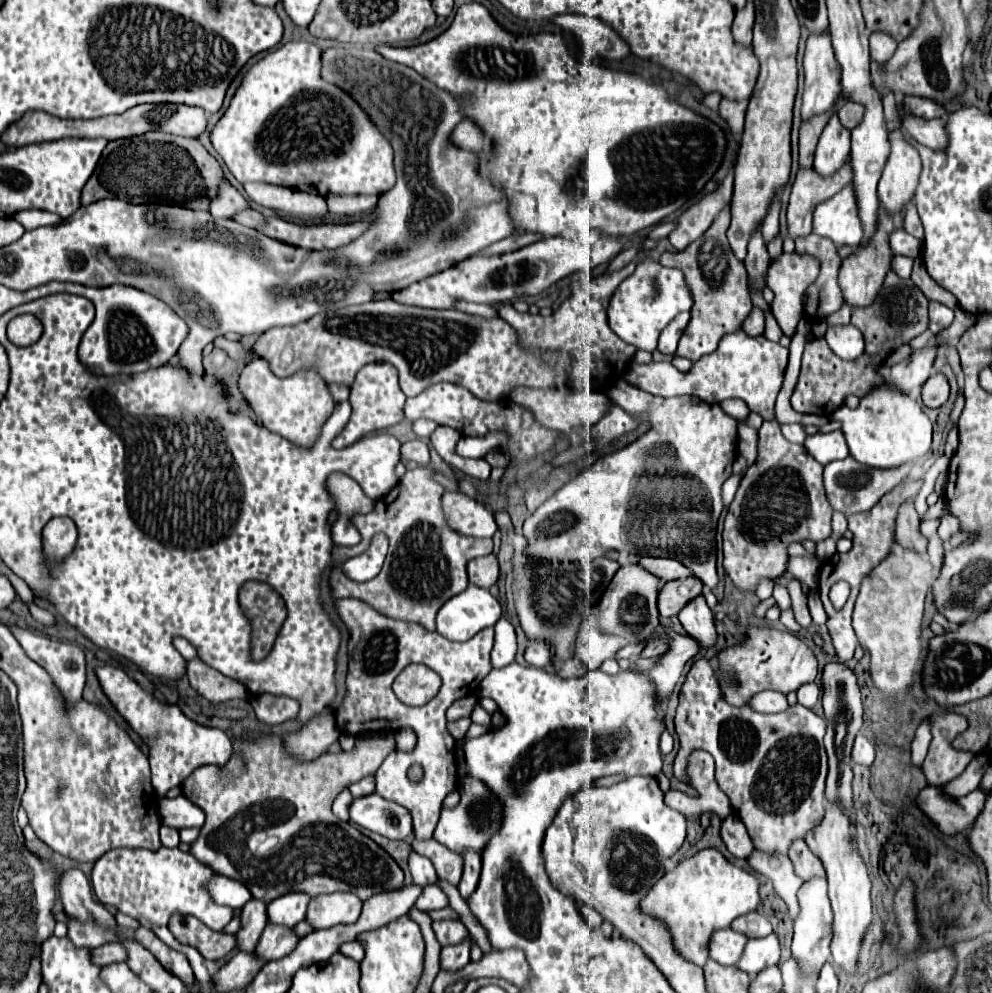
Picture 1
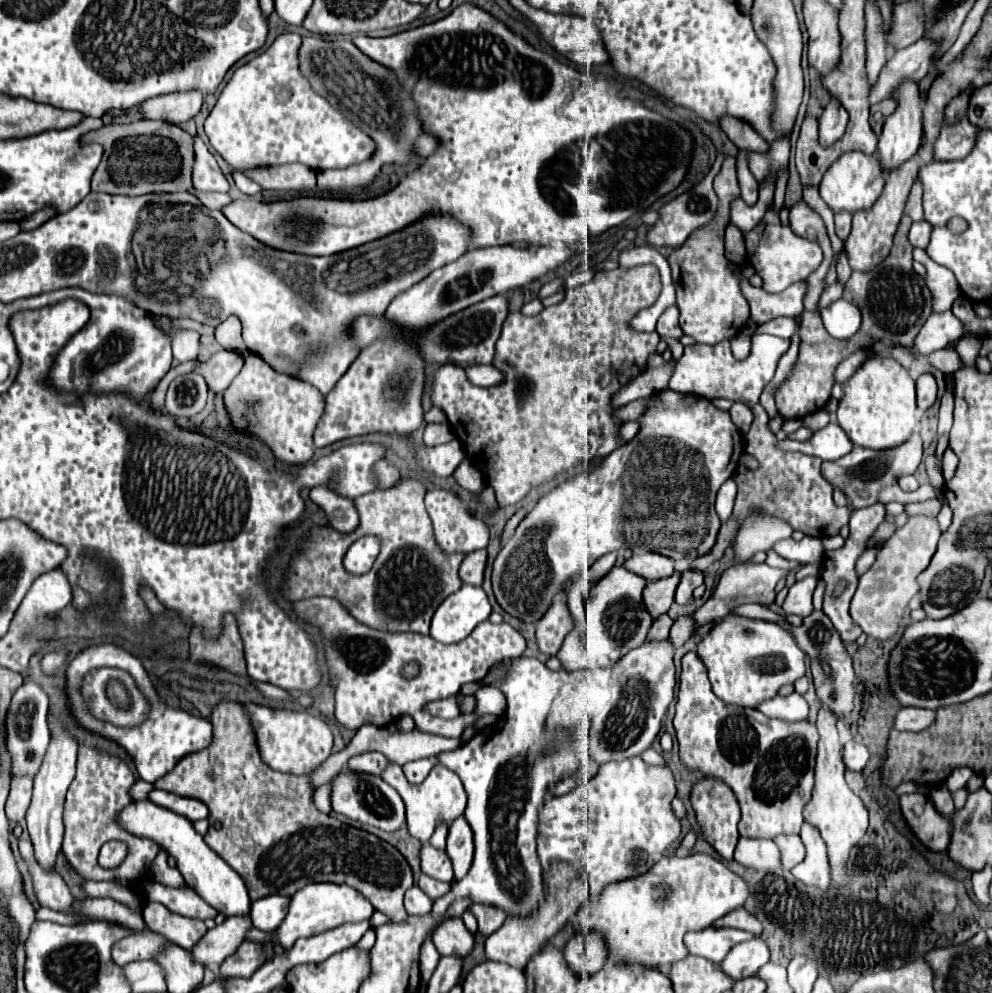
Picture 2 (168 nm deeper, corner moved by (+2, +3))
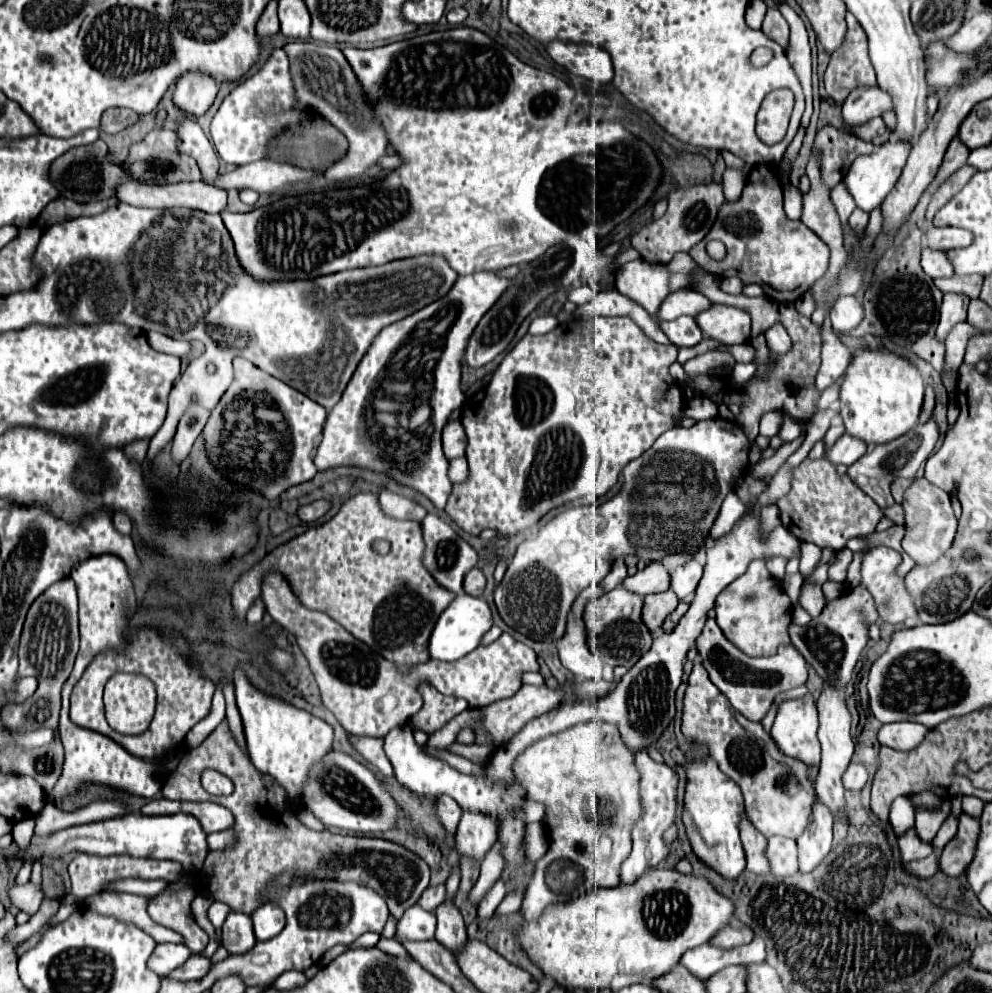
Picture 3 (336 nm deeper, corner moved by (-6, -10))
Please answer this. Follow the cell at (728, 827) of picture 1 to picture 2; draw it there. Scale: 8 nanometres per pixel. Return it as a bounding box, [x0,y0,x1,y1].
[690,776,740,860]

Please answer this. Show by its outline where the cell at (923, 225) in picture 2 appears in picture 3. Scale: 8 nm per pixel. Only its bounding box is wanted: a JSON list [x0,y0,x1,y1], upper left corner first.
[924,227,974,251]

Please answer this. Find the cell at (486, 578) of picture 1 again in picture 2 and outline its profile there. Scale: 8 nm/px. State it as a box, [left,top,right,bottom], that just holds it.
[460,550,486,586]

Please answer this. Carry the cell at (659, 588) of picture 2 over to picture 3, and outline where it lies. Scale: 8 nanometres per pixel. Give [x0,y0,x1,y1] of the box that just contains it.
[642,591,678,633]

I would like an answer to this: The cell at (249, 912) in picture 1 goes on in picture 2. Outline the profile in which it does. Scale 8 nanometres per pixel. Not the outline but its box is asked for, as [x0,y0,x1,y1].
[190,916,250,976]

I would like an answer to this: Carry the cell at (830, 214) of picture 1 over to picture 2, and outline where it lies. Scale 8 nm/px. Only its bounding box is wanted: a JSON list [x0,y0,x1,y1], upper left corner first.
[820,150,886,212]

